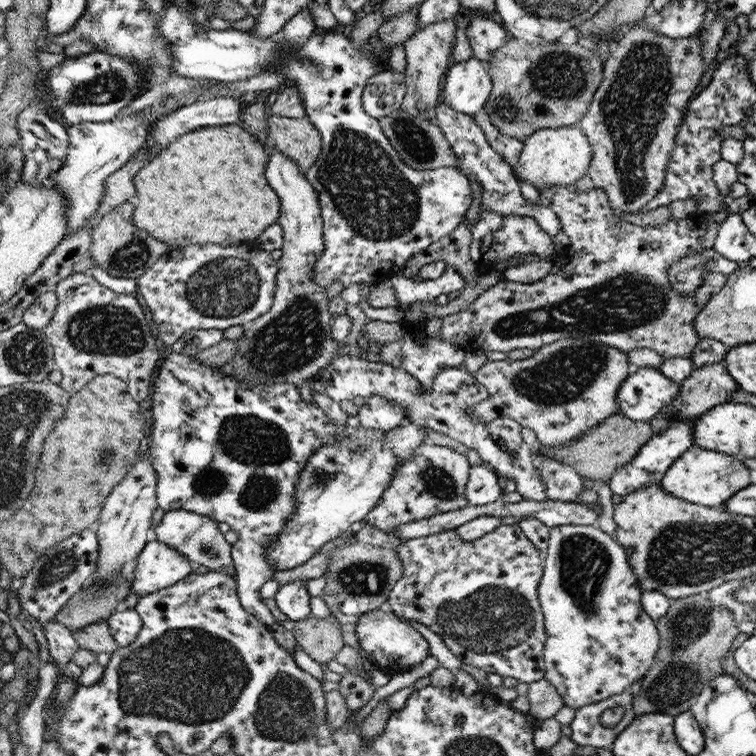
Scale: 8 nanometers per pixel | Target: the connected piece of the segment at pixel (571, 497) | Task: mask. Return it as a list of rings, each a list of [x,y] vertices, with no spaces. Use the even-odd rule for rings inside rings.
[[[533,451],[532,455],[542,460],[542,465],[537,471],[545,484],[547,498],[554,501],[575,502],[585,490],[582,477],[576,470],[564,462],[541,455],[538,451]]]

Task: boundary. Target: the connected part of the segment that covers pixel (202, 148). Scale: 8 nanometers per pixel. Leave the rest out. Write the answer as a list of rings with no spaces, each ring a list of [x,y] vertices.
[[[239,123],[204,126],[180,136],[132,177],[138,212],[133,214],[136,226],[170,248],[178,249],[208,242],[230,246],[261,237],[262,232],[280,221],[280,198],[264,178],[268,156],[266,145]]]

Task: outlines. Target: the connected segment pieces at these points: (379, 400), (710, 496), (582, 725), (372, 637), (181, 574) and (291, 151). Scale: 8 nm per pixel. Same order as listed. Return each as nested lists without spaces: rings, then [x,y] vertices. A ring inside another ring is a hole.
[[[370,395],[356,415],[359,416],[360,426],[370,430],[387,431],[401,424],[405,417],[405,408],[391,403],[388,397]]]
[[[693,444],[674,464],[670,465],[659,482],[672,496],[694,505],[720,508],[728,498],[752,483],[751,470],[737,457],[706,450]]]
[[[627,691],[622,694],[615,694],[602,700],[602,702],[579,708],[576,711],[576,717],[570,724],[570,730],[572,730],[570,739],[578,747],[590,746],[594,747],[594,749],[611,749],[620,732],[625,730],[636,718],[631,708],[632,702],[632,695],[630,695],[630,691]],[[615,706],[626,708],[626,717],[615,728],[606,728],[600,722],[600,715],[608,708],[614,708]]]
[[[381,609],[367,612],[358,619],[355,627],[362,652],[386,676],[392,677],[399,671],[420,666],[430,654],[426,638],[393,612],[383,612]]]
[[[151,537],[137,558],[130,591],[141,597],[169,588],[188,577],[193,568],[188,558]]]
[[[272,115],[268,123],[268,137],[276,142],[274,146],[293,159],[302,173],[317,161],[323,146],[321,133],[307,117]]]

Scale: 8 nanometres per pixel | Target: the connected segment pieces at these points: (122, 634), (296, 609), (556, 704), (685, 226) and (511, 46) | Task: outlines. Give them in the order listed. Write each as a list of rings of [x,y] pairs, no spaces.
[[[124,607],[112,613],[106,621],[112,638],[120,647],[133,644],[144,624],[137,610]]]
[[[295,580],[281,585],[274,599],[282,614],[290,618],[291,623],[307,619],[312,614],[310,601],[312,596],[306,590],[306,580]]]
[[[545,678],[529,683],[527,696],[530,701],[529,714],[537,721],[553,718],[564,706],[562,697],[557,693],[556,688]]]
[[[567,185],[548,186],[546,192],[552,199],[550,208],[558,215],[562,231],[570,240],[570,245],[565,246],[554,261],[550,273],[530,284],[499,280],[466,309],[442,318],[438,337],[453,342],[466,353],[491,350],[507,353],[516,348],[538,349],[557,340],[582,338],[619,348],[626,354],[637,348],[649,348],[665,360],[691,358],[700,340],[694,330],[693,320],[726,285],[727,276],[718,272],[705,274],[702,286],[696,290],[696,296],[680,296],[670,284],[668,269],[684,257],[712,249],[719,223],[707,214],[697,213],[683,219],[670,219],[662,227],[635,226],[630,222],[622,222],[610,206],[604,189],[577,192],[573,185]]]
[[[509,38],[490,60],[489,72],[492,79],[492,90],[484,103],[482,112],[486,113],[492,124],[506,136],[525,141],[533,132],[544,128],[571,126],[578,124],[588,110],[590,101],[603,79],[604,58],[594,49],[582,44],[562,44],[552,42],[540,44],[533,48],[525,42]]]

